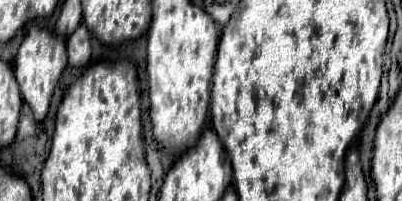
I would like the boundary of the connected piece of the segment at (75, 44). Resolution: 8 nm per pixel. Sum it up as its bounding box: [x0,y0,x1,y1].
[67,24,91,66]

